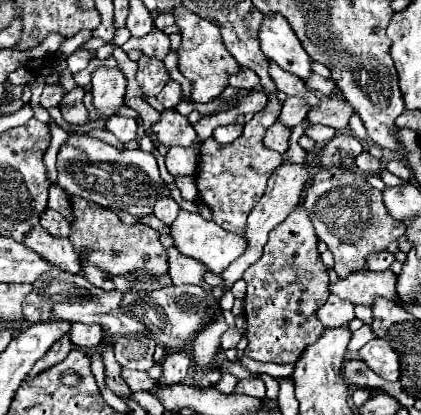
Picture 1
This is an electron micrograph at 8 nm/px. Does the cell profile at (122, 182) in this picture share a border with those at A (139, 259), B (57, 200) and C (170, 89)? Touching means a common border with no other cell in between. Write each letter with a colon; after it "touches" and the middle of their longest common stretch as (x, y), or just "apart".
A: touches (90, 201)
B: touches (63, 190)
C: apart

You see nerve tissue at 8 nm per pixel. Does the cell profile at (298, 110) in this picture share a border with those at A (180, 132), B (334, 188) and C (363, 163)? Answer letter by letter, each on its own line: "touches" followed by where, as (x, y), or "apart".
A: apart
B: apart
C: apart

